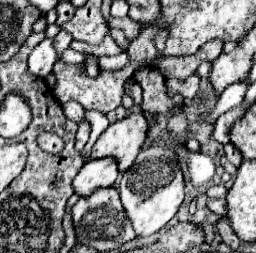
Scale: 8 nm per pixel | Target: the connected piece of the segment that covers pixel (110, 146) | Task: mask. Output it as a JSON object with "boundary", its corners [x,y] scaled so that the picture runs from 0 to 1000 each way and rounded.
{"boundary":[[[508,443],[477,474],[430,490],[391,530],[375,569],[359,577],[352,625],[438,617],[469,648],[469,680],[492,680],[523,648],[531,617],[547,609],[578,514],[586,514],[578,466],[555,443]]]}

